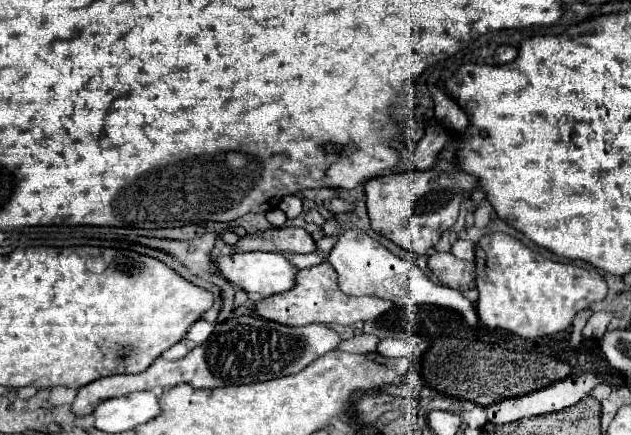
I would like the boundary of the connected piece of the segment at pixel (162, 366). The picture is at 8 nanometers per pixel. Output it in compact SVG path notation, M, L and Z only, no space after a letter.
M233 316L221 324L215 324L215 330L209 336L209 340L201 346L195 346L183 360L169 362L157 358L143 374L107 376L79 388L75 402L71 404L71 412L77 416L87 416L97 408L99 402L107 398L139 390L151 390L155 386L173 388L185 382L195 388L219 388L219 386L253 384L281 376L291 376L301 372L305 366L309 366L323 354L335 350L339 342L341 342L339 334L331 328L325 328L323 324L307 324L293 328L263 320L259 316L241 316L241 318Z

